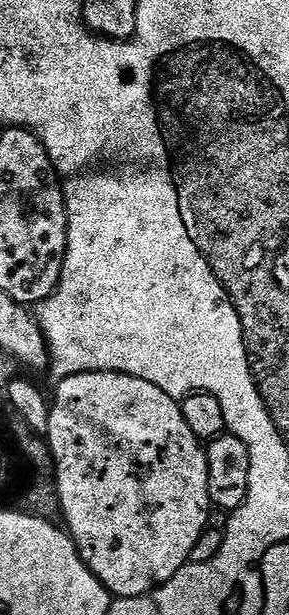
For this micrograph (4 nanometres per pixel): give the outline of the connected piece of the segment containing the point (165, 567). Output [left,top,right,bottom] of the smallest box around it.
[47,371,209,599]

